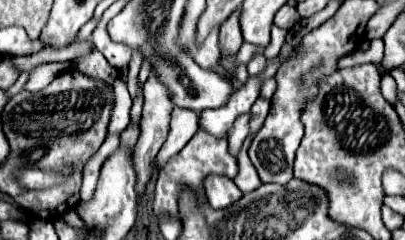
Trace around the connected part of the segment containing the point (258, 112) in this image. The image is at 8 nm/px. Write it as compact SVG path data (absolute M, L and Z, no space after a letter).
M258 98L256 102L254 102L254 106L250 108L250 132L254 134L262 124L264 124L264 118L266 118L266 114L268 114L268 108L270 108L270 100L266 100L266 98Z

